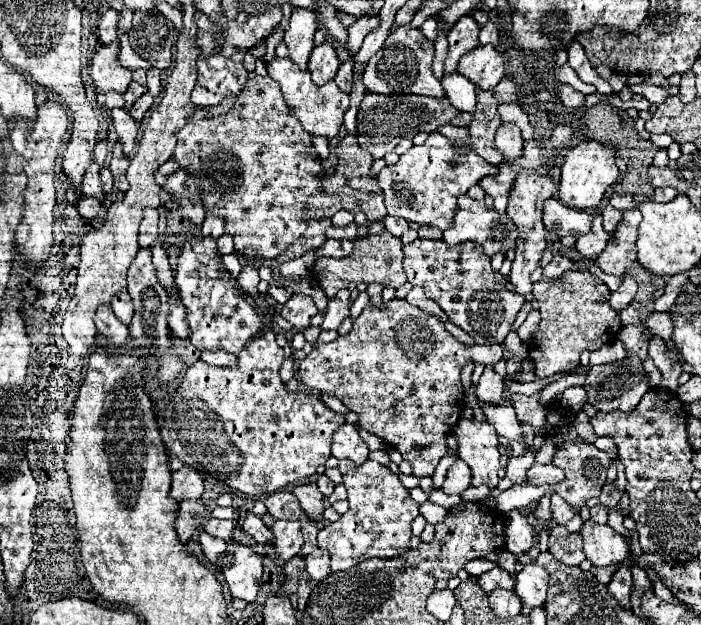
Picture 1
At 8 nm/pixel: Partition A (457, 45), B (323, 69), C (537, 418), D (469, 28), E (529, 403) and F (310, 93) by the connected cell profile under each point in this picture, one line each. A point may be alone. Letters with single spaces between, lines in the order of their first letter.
A D
B
C E
F

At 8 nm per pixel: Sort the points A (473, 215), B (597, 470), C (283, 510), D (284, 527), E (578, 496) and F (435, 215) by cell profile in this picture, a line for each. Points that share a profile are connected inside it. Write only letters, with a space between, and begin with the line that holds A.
A
B E
C
D
F

